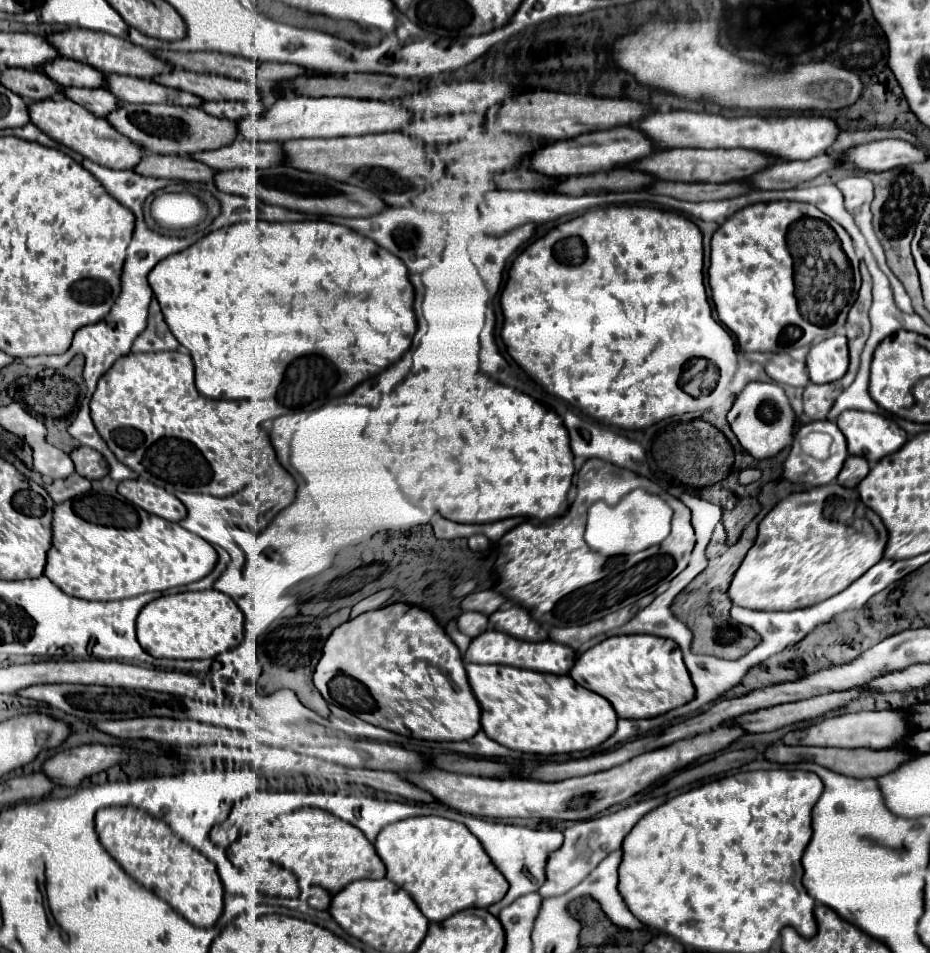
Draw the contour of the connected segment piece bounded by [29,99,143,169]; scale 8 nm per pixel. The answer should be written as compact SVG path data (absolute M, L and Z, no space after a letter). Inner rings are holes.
M47 99L33 103L29 107L31 123L35 123L43 133L47 133L51 139L71 147L73 151L81 153L83 157L111 169L133 169L143 159L143 147L137 147L137 143L131 143L129 139L123 139L119 131L115 131L107 119L91 115L85 107L79 107L71 103L71 99Z

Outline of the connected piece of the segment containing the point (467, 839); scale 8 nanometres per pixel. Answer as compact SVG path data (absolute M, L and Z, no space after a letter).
M445 817L403 819L399 823L387 825L379 833L379 837L375 841L375 849L387 867L387 877L393 883L397 883L399 887L403 887L413 897L413 901L417 903L417 907L429 921L443 921L443 919L451 917L453 913L473 907L473 905L489 907L489 905L501 901L503 895L507 893L507 879L503 879L503 875L499 875L499 871L495 869L491 859L487 859L487 853L483 851L483 845L479 843L479 839L475 839L475 835L471 835L471 831L467 831L467 827L463 827L463 823L457 823L457 821L451 821Z

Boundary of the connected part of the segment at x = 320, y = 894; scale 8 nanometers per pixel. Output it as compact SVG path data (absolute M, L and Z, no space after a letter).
M313 887L311 889L309 905L313 909L329 909L329 903L331 903L331 895L325 889L321 889L321 887Z

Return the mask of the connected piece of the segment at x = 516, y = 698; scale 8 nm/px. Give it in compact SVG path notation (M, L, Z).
M465 665L473 695L481 705L481 727L489 739L523 753L569 753L599 747L617 729L617 715L601 695L577 685L571 677L523 671L507 665Z

